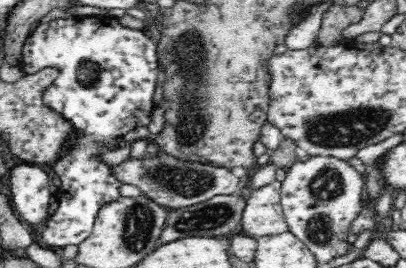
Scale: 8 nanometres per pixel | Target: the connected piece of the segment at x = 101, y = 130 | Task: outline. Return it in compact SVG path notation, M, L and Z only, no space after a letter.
M102 16L59 18L51 20L45 24L36 25L35 30L26 40L22 50L22 59L19 67L24 73L29 74L35 74L48 68L53 68L59 72L59 75L56 81L51 85L51 88L45 90L44 101L48 107L51 107L51 110L57 111L59 114L63 115L68 122L71 122L71 126L73 126L73 130L76 132L76 136L74 137L75 146L73 149L71 149L68 155L64 154L59 161L50 167L53 172L59 176L61 186L55 193L58 198L59 207L56 212L50 216L46 222L47 228L43 231L43 233L41 233L41 241L45 243L47 248L79 245L79 243L84 242L92 234L92 227L94 226L96 215L102 208L102 205L110 202L111 200L117 199L120 196L119 187L121 187L121 184L113 178L113 174L111 174L111 167L95 160L95 155L107 149L119 149L119 147L122 146L121 137L123 137L126 133L129 133L129 131L133 131L136 127L141 127L141 125L146 126L151 121L152 113L155 109L155 105L152 101L153 91L155 91L155 84L157 83L157 73L160 71L158 63L157 45L155 45L154 41L149 39L149 37L145 35L145 32L141 30L137 31L135 29L121 26L117 18L103 18Z

